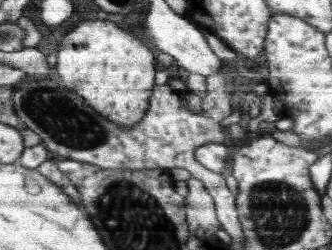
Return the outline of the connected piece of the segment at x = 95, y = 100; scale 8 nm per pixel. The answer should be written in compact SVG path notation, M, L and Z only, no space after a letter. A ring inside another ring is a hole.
M88 19L88 21L82 21L78 27L74 27L62 39L57 54L58 62L55 68L62 84L86 100L92 106L93 111L106 116L110 122L118 126L134 126L142 120L148 109L148 99L154 87L154 69L157 70L159 67L156 67L154 53L140 39L133 37L126 29L118 27L112 21L98 21L98 19L90 21Z

